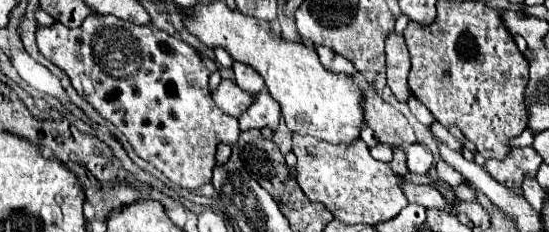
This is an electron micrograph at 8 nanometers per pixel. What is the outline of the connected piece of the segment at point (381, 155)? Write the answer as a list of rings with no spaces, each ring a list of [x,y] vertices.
[[[379,143],[379,145],[371,147],[369,153],[371,153],[373,159],[377,159],[377,161],[387,161],[387,163],[389,163],[391,157],[393,157],[393,147],[389,147],[389,145],[385,145],[385,143]]]

